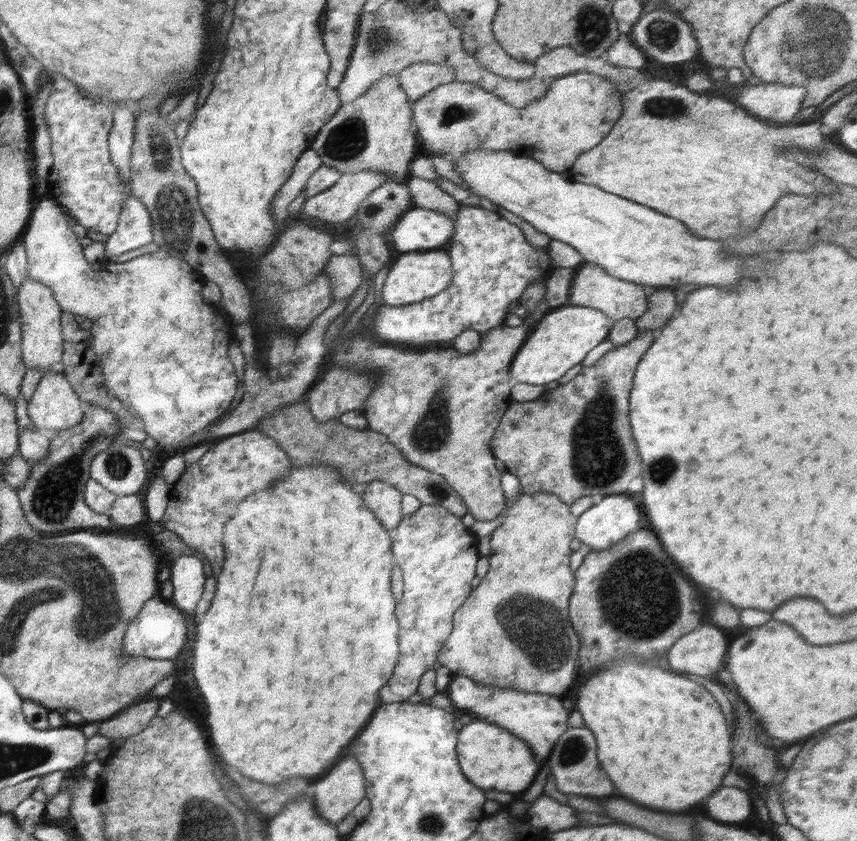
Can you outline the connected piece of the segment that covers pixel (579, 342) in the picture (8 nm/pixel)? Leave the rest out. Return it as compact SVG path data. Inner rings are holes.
M565 304L551 309L543 315L530 330L523 345L518 349L510 367L509 378L512 384L548 384L558 380L598 344L608 338L615 320L597 308Z

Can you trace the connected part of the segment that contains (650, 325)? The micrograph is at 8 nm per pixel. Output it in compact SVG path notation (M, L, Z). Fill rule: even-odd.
M645 286L645 293L647 309L635 320L636 326L638 331L650 331L653 340L656 340L661 328L674 316L678 304L670 288Z

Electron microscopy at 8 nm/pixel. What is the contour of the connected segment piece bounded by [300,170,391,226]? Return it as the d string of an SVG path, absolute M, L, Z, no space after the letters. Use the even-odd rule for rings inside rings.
M377 170L343 173L330 188L319 192L316 196L306 198L300 210L301 218L312 222L324 222L328 226L339 226L353 218L357 208L372 190L377 189L386 182L390 182L390 180L391 178L385 172L377 172Z

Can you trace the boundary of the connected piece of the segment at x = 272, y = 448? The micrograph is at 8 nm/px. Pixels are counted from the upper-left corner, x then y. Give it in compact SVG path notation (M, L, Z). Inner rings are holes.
M254 428L225 437L199 460L185 465L180 478L171 487L171 501L158 524L162 530L177 534L186 546L204 554L204 562L208 562L213 576L217 576L222 570L224 524L234 514L230 506L242 502L248 494L268 488L270 482L282 482L282 477L292 467L288 454L278 443Z

